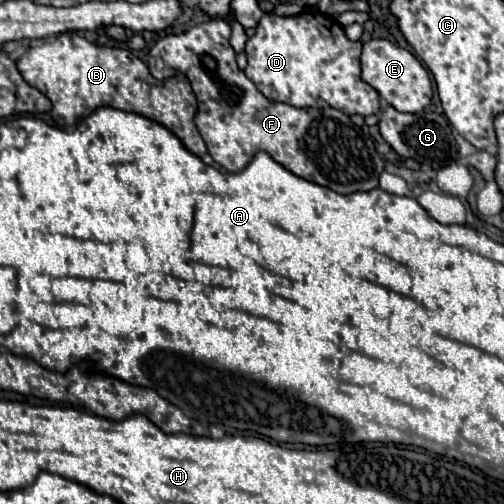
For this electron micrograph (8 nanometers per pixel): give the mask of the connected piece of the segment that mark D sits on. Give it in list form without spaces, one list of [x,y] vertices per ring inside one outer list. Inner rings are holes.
[[[318,11],[310,13],[300,13],[294,17],[278,17],[266,13],[258,27],[256,33],[248,39],[246,43],[246,75],[252,79],[252,83],[258,87],[258,91],[268,97],[270,101],[282,101],[294,107],[334,107],[346,115],[378,115],[380,103],[378,103],[378,93],[360,77],[360,51],[362,43],[360,41],[350,41],[344,35],[344,29],[336,23],[336,39],[332,37],[330,29],[322,25],[322,21],[330,21]]]

